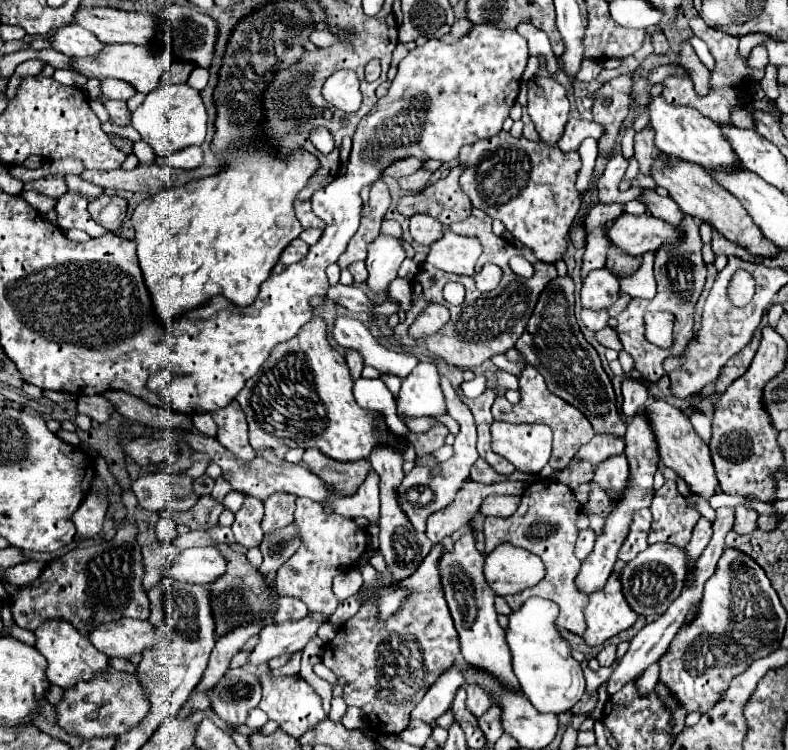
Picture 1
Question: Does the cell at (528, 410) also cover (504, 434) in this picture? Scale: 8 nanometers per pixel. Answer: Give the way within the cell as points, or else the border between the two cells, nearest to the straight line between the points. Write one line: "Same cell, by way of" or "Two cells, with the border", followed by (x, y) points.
Two cells, with the border (494, 420), (516, 424), (542, 423), (548, 425), (551, 428), (551, 431), (553, 431), (554, 437), (552, 455), (549, 459), (548, 464)

